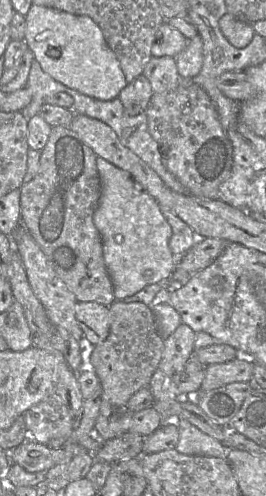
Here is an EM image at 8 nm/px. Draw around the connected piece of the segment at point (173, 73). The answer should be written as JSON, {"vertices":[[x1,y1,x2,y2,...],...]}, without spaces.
{"vertices":[[152,56,142,75,149,80,154,94,173,91,182,83,175,57]]}

